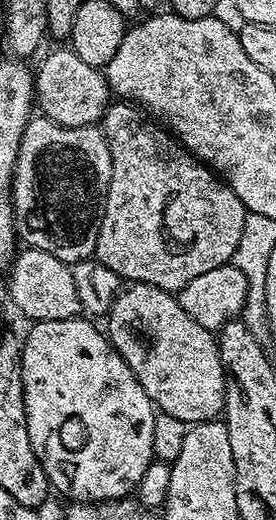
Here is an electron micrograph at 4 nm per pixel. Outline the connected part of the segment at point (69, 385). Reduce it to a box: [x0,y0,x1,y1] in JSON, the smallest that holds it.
[23,316,157,502]

